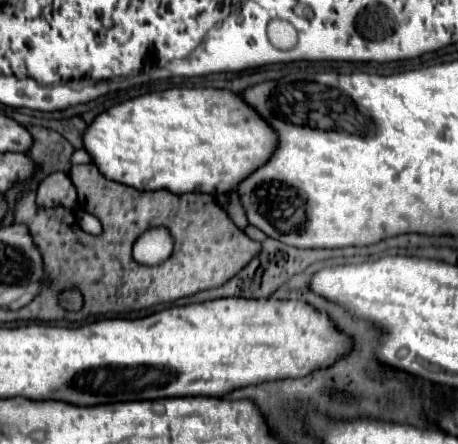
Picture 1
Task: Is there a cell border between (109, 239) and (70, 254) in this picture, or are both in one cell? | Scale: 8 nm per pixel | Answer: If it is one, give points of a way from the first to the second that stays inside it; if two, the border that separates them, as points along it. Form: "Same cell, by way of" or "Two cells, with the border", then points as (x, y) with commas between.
Same cell, by way of (89, 250)

